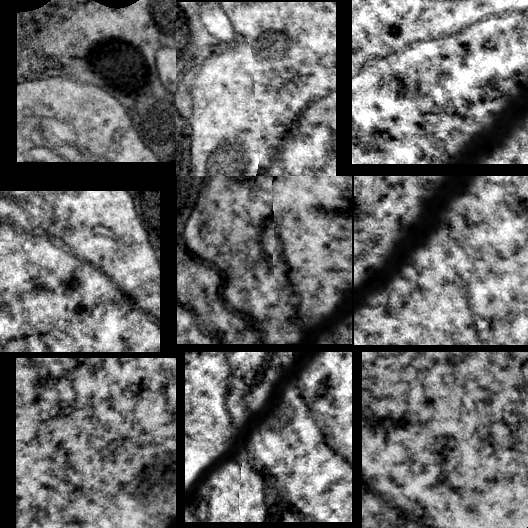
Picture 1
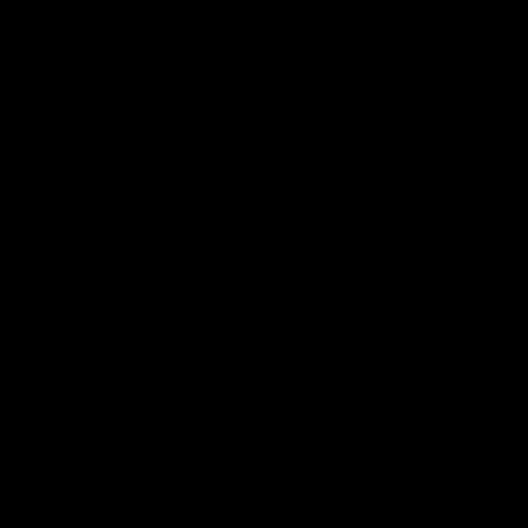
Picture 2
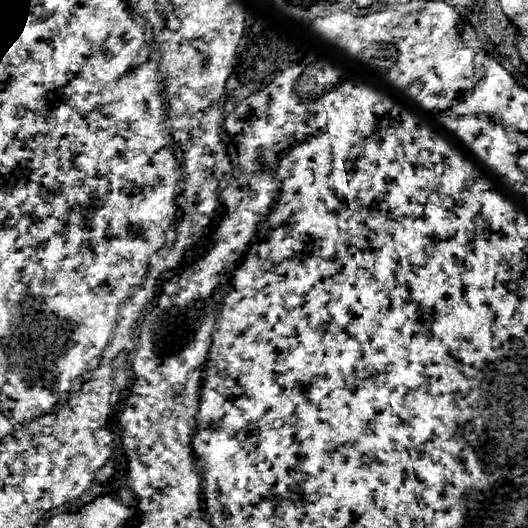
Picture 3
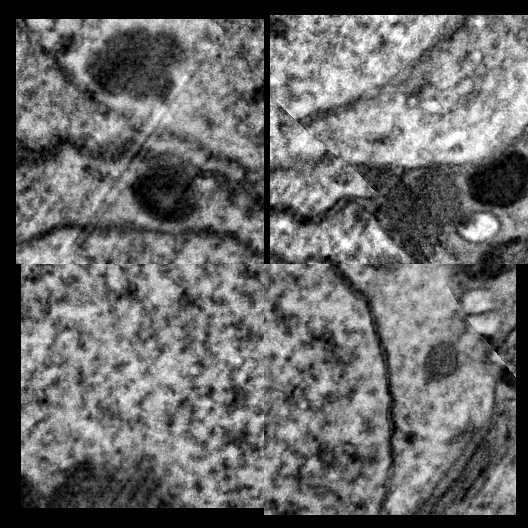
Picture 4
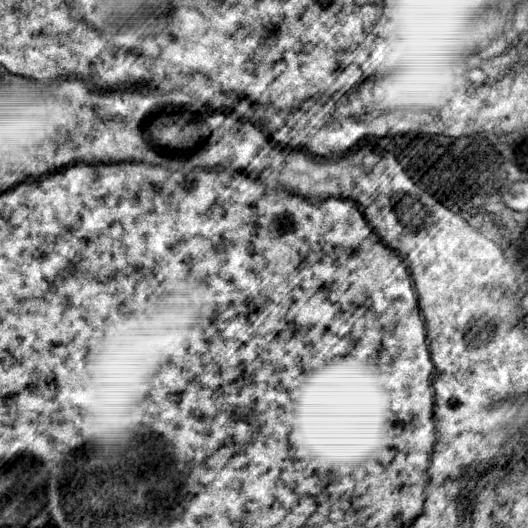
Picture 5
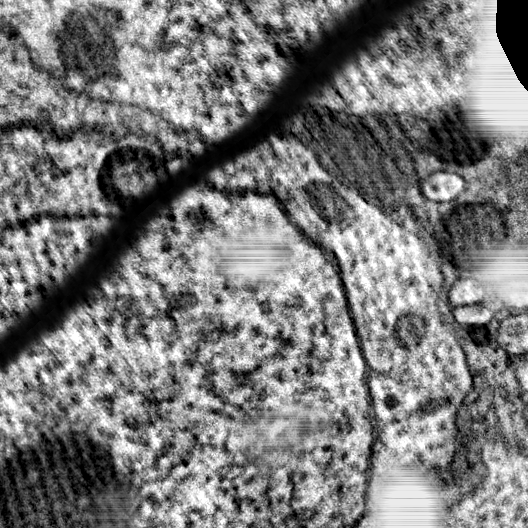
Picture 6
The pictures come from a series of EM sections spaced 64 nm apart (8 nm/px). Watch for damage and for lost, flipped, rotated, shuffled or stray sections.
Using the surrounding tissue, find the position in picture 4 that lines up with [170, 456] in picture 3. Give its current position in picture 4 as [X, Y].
[42, 211]

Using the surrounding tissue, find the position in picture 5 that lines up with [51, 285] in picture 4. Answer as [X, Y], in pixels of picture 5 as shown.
[58, 264]

